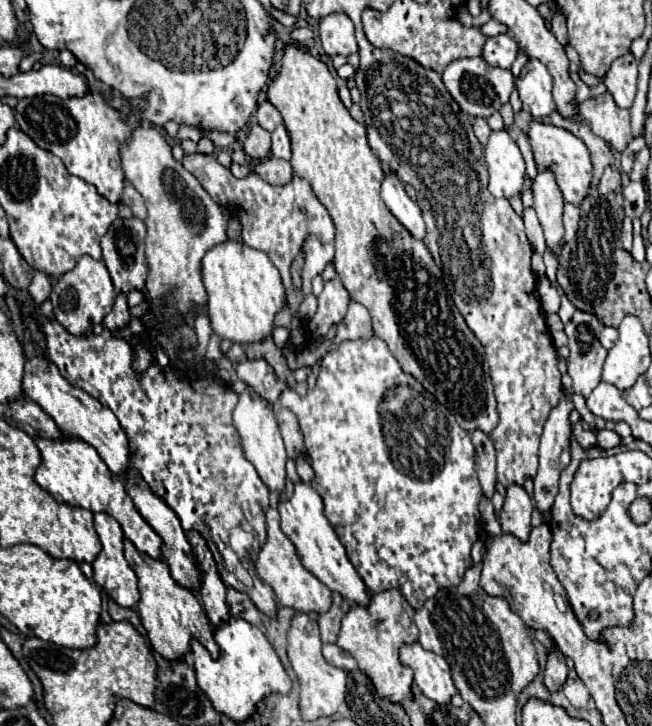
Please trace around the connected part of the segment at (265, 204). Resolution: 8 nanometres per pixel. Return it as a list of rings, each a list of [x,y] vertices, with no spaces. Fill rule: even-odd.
[[[208,155],[208,191],[212,195],[212,199],[216,199],[222,207],[232,207],[234,211],[238,211],[240,215],[240,222],[244,225],[244,230],[241,231],[241,241],[244,245],[252,247],[252,249],[260,249],[264,251],[272,263],[280,269],[280,275],[282,275],[282,281],[284,281],[284,287],[286,287],[286,309],[280,311],[280,315],[276,315],[276,325],[286,325],[290,329],[290,343],[300,349],[304,347],[308,341],[310,341],[310,335],[306,333],[306,329],[302,327],[302,323],[298,319],[294,319],[294,313],[302,301],[302,297],[306,293],[310,293],[310,281],[314,275],[320,275],[324,271],[324,267],[334,259],[334,225],[332,225],[332,219],[326,211],[324,205],[320,205],[318,197],[314,195],[310,183],[306,179],[300,179],[298,175],[294,175],[292,183],[288,185],[282,185],[282,187],[274,187],[270,183],[266,183],[258,173],[250,173],[246,179],[236,179],[230,169],[222,167],[214,155]],[[304,251],[306,253],[306,265],[302,269],[302,287],[296,289],[294,283],[292,283],[292,275],[290,275],[290,267],[292,267],[292,261],[296,259],[296,255]]]

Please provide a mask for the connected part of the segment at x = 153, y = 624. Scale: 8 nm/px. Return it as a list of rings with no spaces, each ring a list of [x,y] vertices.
[[[128,539],[124,541],[124,555],[128,565],[138,577],[138,591],[140,591],[140,603],[138,603],[138,615],[140,621],[148,633],[152,649],[162,655],[166,661],[178,661],[190,651],[190,639],[198,639],[212,655],[212,659],[220,657],[220,651],[214,641],[214,627],[208,623],[208,617],[198,603],[196,595],[184,587],[180,587],[168,571],[168,565],[160,559],[152,559],[146,553],[138,551]]]

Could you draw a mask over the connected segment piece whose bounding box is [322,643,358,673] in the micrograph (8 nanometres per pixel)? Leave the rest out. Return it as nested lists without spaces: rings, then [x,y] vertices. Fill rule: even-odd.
[[[334,643],[324,645],[324,647],[322,647],[322,655],[324,655],[324,659],[326,659],[330,665],[334,665],[334,667],[346,671],[346,673],[358,669],[358,665],[356,665],[356,661],[352,659],[352,655],[348,655],[346,651],[342,651],[342,649],[340,649],[338,645],[334,645]]]

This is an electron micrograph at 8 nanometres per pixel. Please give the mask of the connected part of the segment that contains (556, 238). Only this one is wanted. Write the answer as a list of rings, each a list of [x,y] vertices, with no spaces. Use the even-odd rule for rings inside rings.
[[[550,169],[538,171],[538,175],[532,183],[532,193],[534,193],[534,209],[536,209],[540,225],[544,229],[546,245],[556,247],[564,237],[564,227],[562,227],[564,199],[562,199],[562,191],[556,183],[556,177]]]

